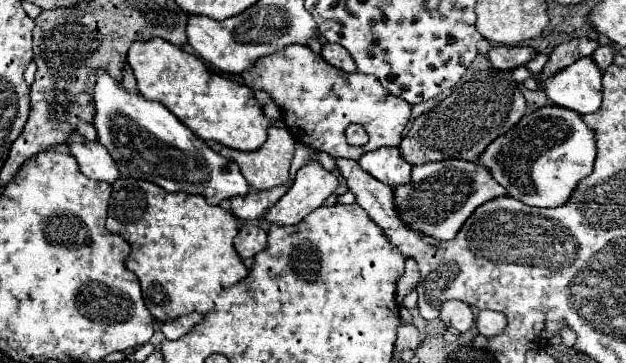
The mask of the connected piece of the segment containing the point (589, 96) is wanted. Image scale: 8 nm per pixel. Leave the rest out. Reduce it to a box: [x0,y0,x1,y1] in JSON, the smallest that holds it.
[543,58,603,114]

